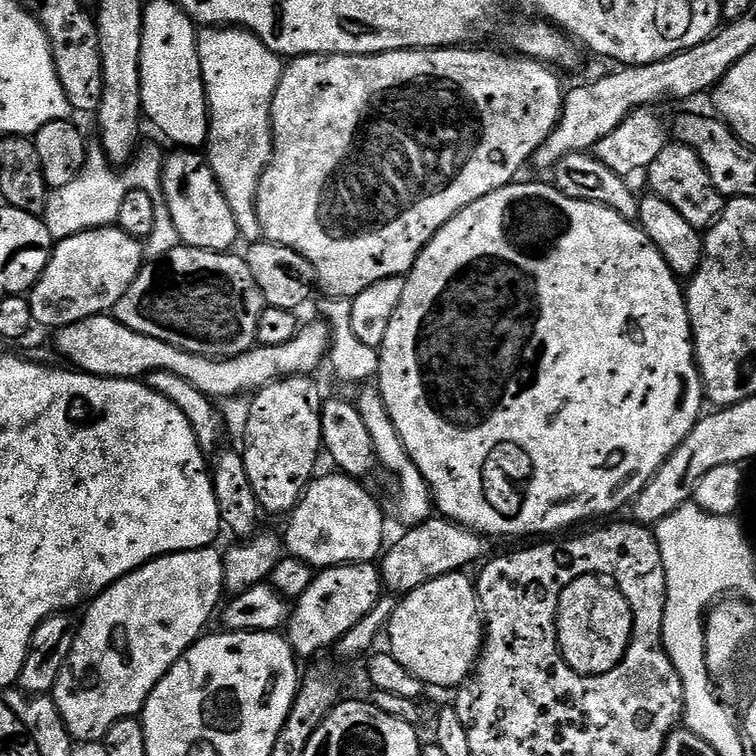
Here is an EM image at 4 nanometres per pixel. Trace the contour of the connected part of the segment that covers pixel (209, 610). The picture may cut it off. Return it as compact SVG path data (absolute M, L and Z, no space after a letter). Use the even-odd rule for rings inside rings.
M216 546L207 548L199 548L198 550L190 550L189 552L172 552L168 556L157 556L155 560L149 564L142 565L141 568L135 568L128 576L124 576L121 580L116 580L104 589L99 596L95 597L87 605L88 613L85 614L84 620L79 621L76 629L76 637L74 638L74 646L70 658L66 658L66 666L62 666L62 674L58 674L58 682L56 683L56 691L54 693L54 701L57 710L60 711L61 718L68 730L71 739L76 742L100 742L103 741L105 734L110 730L110 726L114 726L114 722L119 720L131 720L139 717L144 711L144 703L147 702L148 696L154 690L154 686L158 686L158 682L169 672L174 666L174 662L178 662L184 657L185 652L205 635L208 619L217 615L218 609L221 607L222 594L225 593L224 586L224 559L221 549Z

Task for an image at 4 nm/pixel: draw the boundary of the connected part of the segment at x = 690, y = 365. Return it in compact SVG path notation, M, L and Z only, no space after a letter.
M513 182L504 188L494 190L486 194L486 198L478 198L470 206L466 206L442 230L434 234L434 238L424 249L421 250L419 258L414 262L412 271L407 273L402 290L402 302L398 302L398 310L394 310L394 318L390 318L390 327L386 329L386 338L380 347L380 370L378 375L378 387L382 398L386 402L386 410L390 410L390 418L394 422L394 430L398 430L398 438L402 438L402 446L406 446L406 454L418 466L422 478L426 478L428 488L432 493L434 508L445 520L453 520L464 528L470 528L480 533L485 538L492 536L536 536L532 538L544 538L547 532L560 534L563 528L572 528L591 516L608 516L619 508L627 509L635 500L636 495L643 490L654 478L654 474L682 446L682 442L694 430L702 413L705 411L706 397L704 394L704 383L700 381L700 367L696 365L696 349L692 347L692 323L688 317L688 302L685 289L681 281L670 270L670 266L662 258L662 254L654 246L639 223L622 218L614 210L606 206L590 202L582 202L574 198L566 198L556 187L540 185L535 182L520 184Z

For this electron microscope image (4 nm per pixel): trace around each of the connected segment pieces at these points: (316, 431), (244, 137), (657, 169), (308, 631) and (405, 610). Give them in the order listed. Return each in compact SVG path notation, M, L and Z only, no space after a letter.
M287 376L275 380L260 389L251 397L252 405L248 408L248 421L244 424L244 448L242 455L246 462L246 475L261 509L268 512L291 513L300 497L307 490L308 484L317 475L316 459L322 456L322 395L312 376Z
M208 26L199 33L196 41L198 46L198 58L202 66L202 78L204 79L204 89L206 90L206 98L208 99L208 143L206 145L206 159L208 165L214 170L218 186L222 190L222 194L226 198L226 202L230 202L230 214L234 214L234 222L240 231L240 240L245 245L261 243L264 231L258 222L258 210L256 209L256 191L258 190L258 182L264 173L264 167L272 160L272 99L278 90L278 82L282 78L286 64L281 57L277 56L260 41L252 32L247 32L244 28L233 28L231 26Z
M668 142L658 158L650 162L646 169L651 195L662 198L690 222L690 226L707 230L716 223L724 212L726 198L710 182L710 174L706 174L706 166L702 166L702 158L690 146L679 142Z
M375 563L342 564L335 568L317 571L312 577L310 586L296 599L294 607L291 609L286 625L288 645L300 658L316 656L319 652L326 651L331 644L332 647L339 645L341 638L354 626L358 626L358 622L362 622L362 618L366 618L366 614L370 614L370 610L374 610L381 595L380 570Z
M451 572L442 578L434 578L418 590L407 593L397 603L386 629L387 647L392 656L410 670L426 686L455 689L464 683L476 669L480 651L484 646L484 617L480 615L480 600L476 597L473 577L464 572Z

